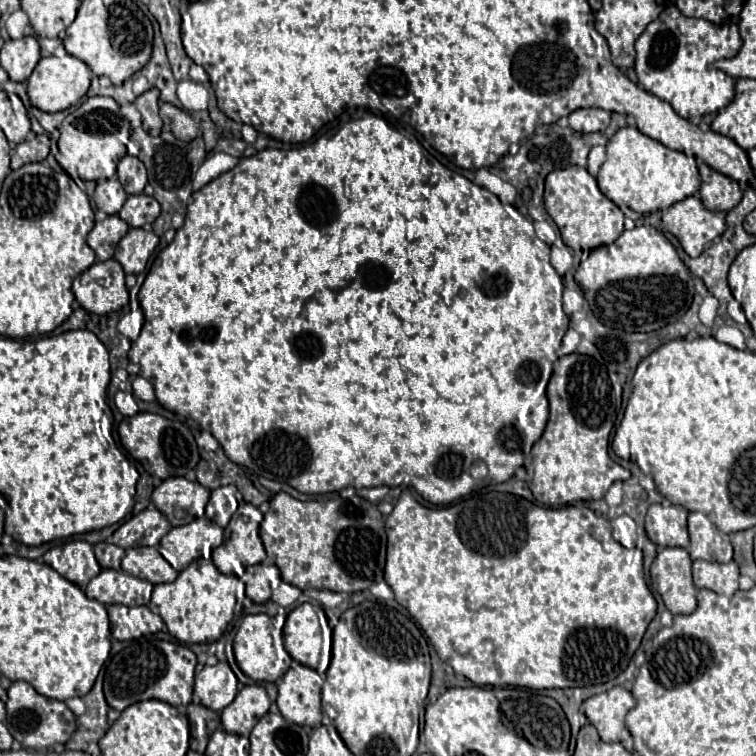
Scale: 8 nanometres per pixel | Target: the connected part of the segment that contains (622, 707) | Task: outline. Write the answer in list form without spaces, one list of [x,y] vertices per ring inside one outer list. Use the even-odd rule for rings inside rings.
[[[614,686],[582,702],[582,712],[594,724],[602,740],[622,742],[630,736],[624,718],[636,706],[634,696],[624,686]]]

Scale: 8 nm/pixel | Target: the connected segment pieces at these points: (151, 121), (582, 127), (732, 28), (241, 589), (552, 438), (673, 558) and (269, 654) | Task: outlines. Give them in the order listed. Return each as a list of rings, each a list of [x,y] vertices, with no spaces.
[[[152,88],[136,99],[136,107],[142,114],[142,126],[148,134],[158,136],[162,130],[162,120],[160,120],[160,91],[157,88]]]
[[[582,108],[572,112],[568,120],[576,132],[604,132],[610,124],[610,112],[602,108]]]
[[[670,4],[658,16],[658,20],[650,22],[648,28],[642,32],[642,36],[636,40],[638,82],[642,84],[642,88],[646,92],[650,92],[650,94],[658,96],[660,100],[668,102],[682,118],[694,118],[694,116],[716,112],[716,110],[724,108],[726,104],[730,104],[730,100],[734,98],[734,78],[728,76],[726,72],[722,72],[720,68],[716,68],[714,64],[720,58],[736,56],[740,46],[742,46],[742,38],[738,34],[736,24],[718,26],[718,24],[710,24],[704,18],[686,18],[678,12],[678,8],[674,4]]]
[[[198,558],[186,570],[182,570],[174,582],[156,584],[148,608],[164,620],[164,624],[168,626],[168,632],[176,640],[184,644],[210,644],[210,642],[216,642],[224,634],[226,626],[230,624],[234,616],[234,610],[243,609],[245,597],[245,584],[237,576],[226,576],[210,560]]]
[[[568,354],[554,362],[554,372],[548,382],[548,400],[550,400],[550,420],[542,438],[532,446],[534,478],[530,490],[534,498],[546,506],[566,506],[572,502],[600,500],[606,490],[616,480],[628,480],[630,471],[610,460],[608,440],[614,426],[614,408],[612,402],[622,402],[622,384],[614,380],[604,364],[598,364],[592,356],[586,354]]]
[[[664,548],[650,568],[650,578],[672,614],[696,610],[696,586],[692,582],[692,560],[684,548]]]
[[[250,614],[240,622],[234,656],[240,670],[252,680],[276,682],[284,674],[276,670],[278,658],[272,646],[272,618],[268,614]]]

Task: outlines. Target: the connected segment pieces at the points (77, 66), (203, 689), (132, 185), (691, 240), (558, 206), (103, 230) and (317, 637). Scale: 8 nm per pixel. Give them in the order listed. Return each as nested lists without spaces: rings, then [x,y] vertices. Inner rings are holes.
[[[62,30],[62,32],[60,32],[60,34],[58,34],[58,36],[56,36],[56,38],[46,38],[46,36],[38,36],[38,34],[35,33],[35,36],[39,42],[40,45],[40,62],[38,62],[38,66],[36,66],[36,68],[34,68],[34,72],[32,72],[32,76],[30,76],[30,78],[28,78],[28,98],[30,98],[30,102],[32,102],[32,104],[34,104],[34,106],[36,106],[36,108],[40,108],[40,110],[44,110],[44,112],[60,112],[60,110],[66,110],[66,108],[70,108],[70,106],[72,106],[72,104],[76,104],[76,102],[78,102],[78,100],[80,100],[80,98],[82,98],[82,96],[84,96],[84,94],[86,94],[86,92],[88,92],[88,88],[90,88],[90,68],[88,68],[88,66],[86,66],[86,64],[84,64],[84,62],[82,62],[82,60],[78,60],[78,58],[74,58],[74,56],[70,56],[70,54],[68,54],[63,46],[62,43],[62,39],[59,35],[61,35],[61,33],[63,33],[65,30]]]
[[[218,662],[214,666],[204,666],[196,674],[194,692],[200,696],[206,708],[220,712],[234,700],[238,680],[226,662]]]
[[[124,156],[118,162],[118,180],[128,194],[142,194],[146,186],[146,168],[134,156]]]
[[[688,196],[662,212],[662,226],[674,234],[684,252],[694,258],[726,230],[725,216],[725,212],[706,210],[698,196]]]
[[[582,166],[554,170],[546,176],[544,206],[550,218],[558,224],[564,244],[576,252],[588,252],[598,246],[608,246],[624,232],[622,210],[600,192],[596,178],[590,176]]]
[[[106,216],[102,222],[96,222],[92,232],[88,234],[88,246],[96,252],[98,260],[110,260],[114,256],[116,244],[126,236],[128,224],[118,216]]]
[[[304,603],[286,618],[284,644],[296,662],[323,674],[331,662],[332,632],[323,608]]]

